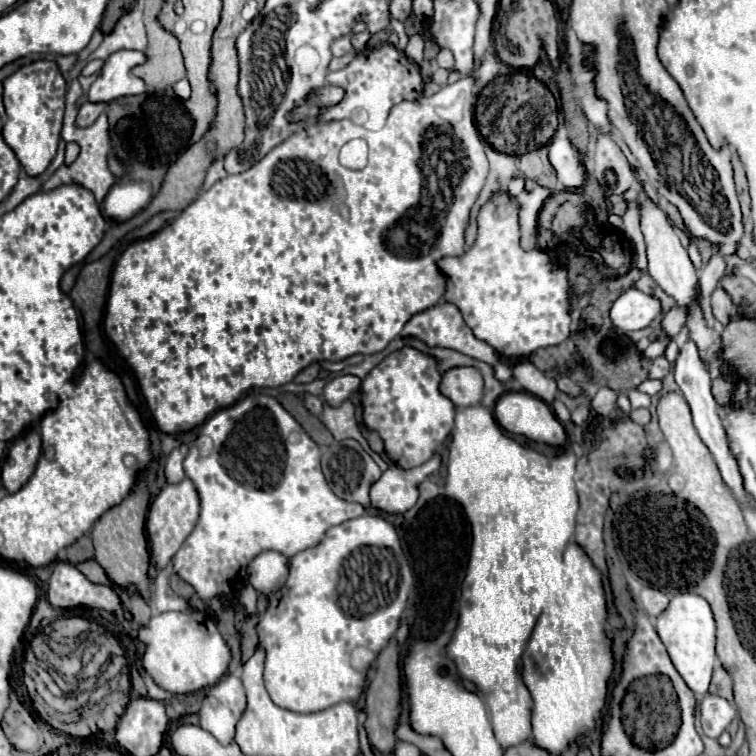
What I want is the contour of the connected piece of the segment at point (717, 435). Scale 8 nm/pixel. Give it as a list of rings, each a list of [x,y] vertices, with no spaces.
[[[684,341],[682,347],[680,347],[680,357],[678,357],[676,367],[674,367],[674,379],[676,379],[676,385],[680,387],[680,391],[684,393],[686,401],[688,401],[688,405],[692,409],[694,427],[698,429],[702,441],[712,451],[712,455],[714,455],[714,459],[718,463],[718,469],[722,473],[722,479],[736,493],[736,499],[738,501],[748,499],[748,495],[742,489],[742,477],[738,473],[738,463],[734,461],[734,457],[730,457],[730,451],[728,451],[728,445],[726,445],[724,425],[722,425],[722,419],[718,417],[718,403],[716,403],[714,393],[712,393],[712,377],[710,377],[708,369],[702,365],[702,359],[698,357],[698,349],[696,349],[696,345],[692,341]]]

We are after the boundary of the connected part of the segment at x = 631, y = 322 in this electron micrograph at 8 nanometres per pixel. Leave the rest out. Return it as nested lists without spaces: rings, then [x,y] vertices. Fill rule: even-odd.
[[[630,287],[626,293],[622,293],[610,309],[612,323],[620,331],[644,329],[654,319],[658,319],[660,313],[662,313],[660,299],[638,291],[636,287]]]

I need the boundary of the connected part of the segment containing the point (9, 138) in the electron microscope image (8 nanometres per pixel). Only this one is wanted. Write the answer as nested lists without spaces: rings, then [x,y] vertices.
[[[46,59],[20,67],[4,81],[4,107],[8,119],[4,123],[2,135],[30,177],[42,175],[56,155],[64,115],[64,95],[66,81],[56,63]]]

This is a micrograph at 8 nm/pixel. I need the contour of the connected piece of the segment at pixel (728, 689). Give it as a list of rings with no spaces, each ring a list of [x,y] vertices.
[[[718,663],[714,669],[714,677],[710,683],[710,693],[718,693],[720,697],[726,697],[730,703],[734,703],[734,691],[732,691],[732,677],[728,671]]]

